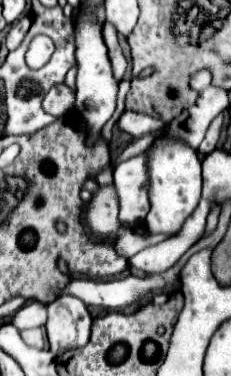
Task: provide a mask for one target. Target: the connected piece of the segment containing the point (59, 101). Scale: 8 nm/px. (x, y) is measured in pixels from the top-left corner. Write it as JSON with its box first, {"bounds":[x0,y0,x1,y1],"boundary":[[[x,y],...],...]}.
{"bounds":[42,83,76,117],"boundary":[[[58,83],[56,87],[52,87],[46,93],[42,107],[46,113],[50,113],[54,117],[62,117],[68,109],[74,107],[74,101],[76,101],[76,91],[70,89],[66,83]]]}

